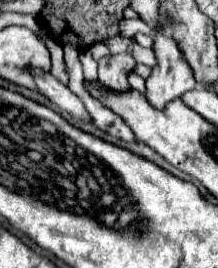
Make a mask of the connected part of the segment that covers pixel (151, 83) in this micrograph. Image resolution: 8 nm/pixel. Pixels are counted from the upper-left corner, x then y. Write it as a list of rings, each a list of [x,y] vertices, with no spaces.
[[[153,30],[153,36],[157,66],[145,80],[145,98],[153,108],[163,110],[171,100],[195,88],[195,78],[175,40],[163,30]]]

